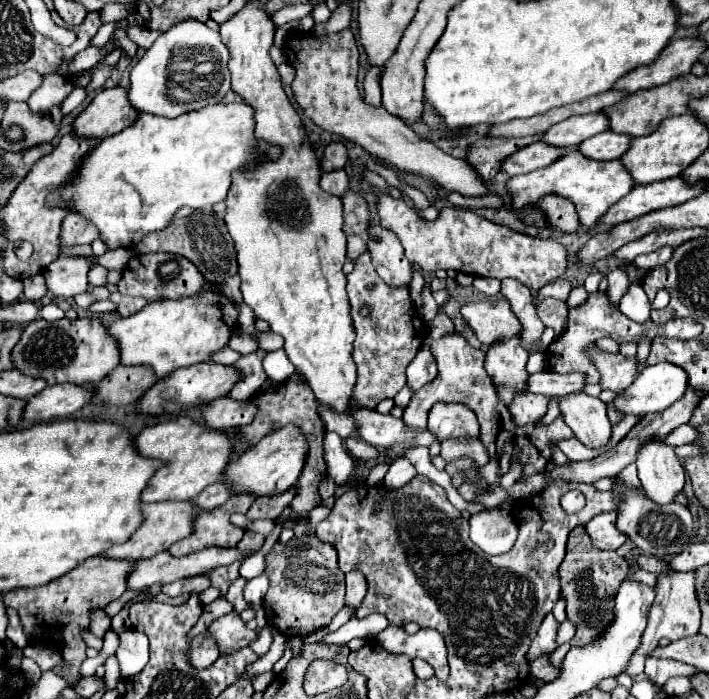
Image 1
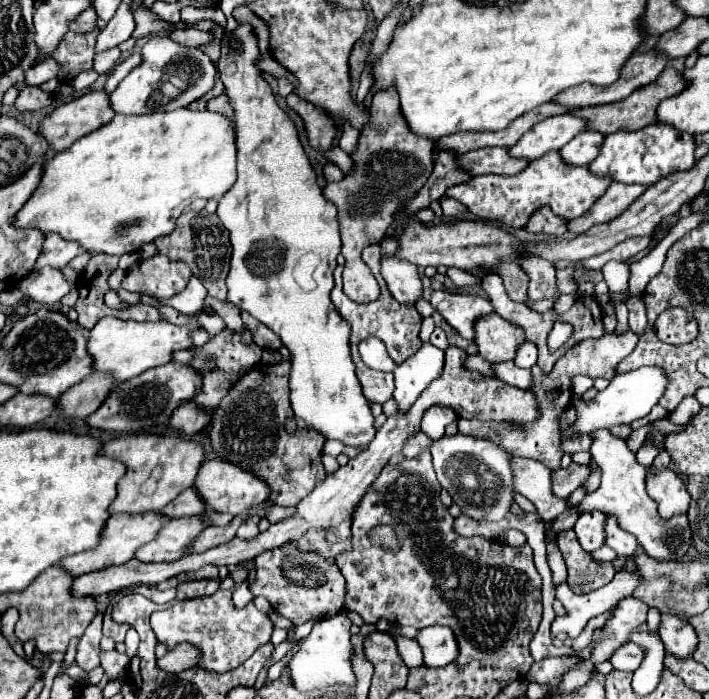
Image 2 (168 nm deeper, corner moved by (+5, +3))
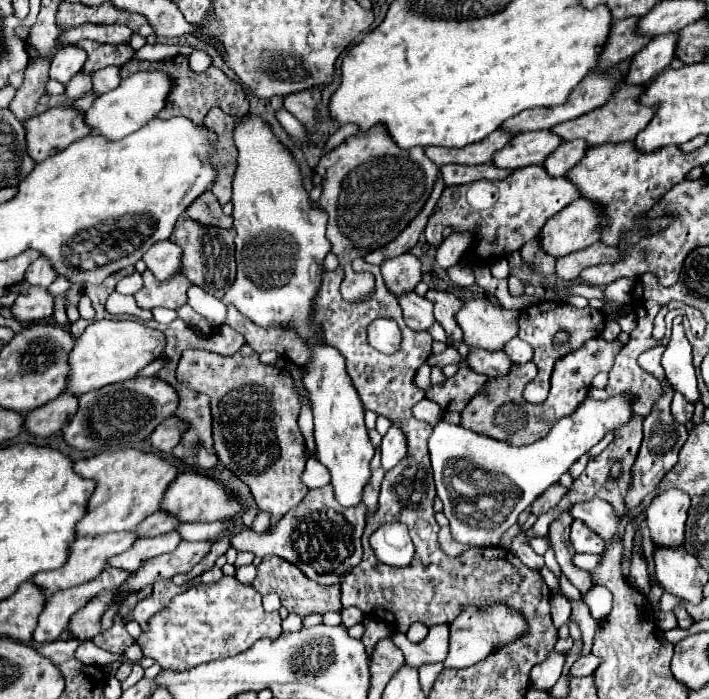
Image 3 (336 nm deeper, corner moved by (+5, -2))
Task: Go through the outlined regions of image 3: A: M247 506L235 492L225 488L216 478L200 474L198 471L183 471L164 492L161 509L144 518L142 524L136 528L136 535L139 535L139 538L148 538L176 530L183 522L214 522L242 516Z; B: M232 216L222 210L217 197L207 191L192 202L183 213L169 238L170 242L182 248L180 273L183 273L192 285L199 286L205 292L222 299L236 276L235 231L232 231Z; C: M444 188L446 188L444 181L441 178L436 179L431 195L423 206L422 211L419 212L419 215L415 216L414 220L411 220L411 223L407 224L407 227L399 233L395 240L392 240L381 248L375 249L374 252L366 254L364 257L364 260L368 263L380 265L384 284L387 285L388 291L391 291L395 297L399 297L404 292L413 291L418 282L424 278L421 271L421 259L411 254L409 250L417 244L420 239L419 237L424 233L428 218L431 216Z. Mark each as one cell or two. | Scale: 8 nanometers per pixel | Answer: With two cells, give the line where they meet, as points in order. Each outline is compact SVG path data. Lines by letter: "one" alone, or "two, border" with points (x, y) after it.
A: two, border (161, 509), (174, 515), (182, 522)
B: two, border (185, 214), (201, 223), (219, 225), (231, 229)
C: two, border (408, 252), (405, 251), (402, 254), (384, 259), (379, 264)

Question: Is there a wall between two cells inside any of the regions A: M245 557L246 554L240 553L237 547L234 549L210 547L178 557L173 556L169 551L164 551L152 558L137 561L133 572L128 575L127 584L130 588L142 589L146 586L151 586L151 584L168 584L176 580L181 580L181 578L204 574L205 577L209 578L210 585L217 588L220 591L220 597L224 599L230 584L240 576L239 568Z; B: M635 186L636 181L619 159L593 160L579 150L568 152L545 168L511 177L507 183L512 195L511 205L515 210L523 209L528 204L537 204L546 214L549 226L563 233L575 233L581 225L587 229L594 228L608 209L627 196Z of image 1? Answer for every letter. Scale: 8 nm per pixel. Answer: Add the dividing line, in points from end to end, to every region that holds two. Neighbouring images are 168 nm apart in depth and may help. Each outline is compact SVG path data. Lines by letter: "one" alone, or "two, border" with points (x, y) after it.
A: two, border (242, 559), (232, 561), (226, 565), (219, 565), (209, 569), (204, 574)
B: two, border (537, 203), (544, 193), (560, 193), (572, 203), (581, 224)

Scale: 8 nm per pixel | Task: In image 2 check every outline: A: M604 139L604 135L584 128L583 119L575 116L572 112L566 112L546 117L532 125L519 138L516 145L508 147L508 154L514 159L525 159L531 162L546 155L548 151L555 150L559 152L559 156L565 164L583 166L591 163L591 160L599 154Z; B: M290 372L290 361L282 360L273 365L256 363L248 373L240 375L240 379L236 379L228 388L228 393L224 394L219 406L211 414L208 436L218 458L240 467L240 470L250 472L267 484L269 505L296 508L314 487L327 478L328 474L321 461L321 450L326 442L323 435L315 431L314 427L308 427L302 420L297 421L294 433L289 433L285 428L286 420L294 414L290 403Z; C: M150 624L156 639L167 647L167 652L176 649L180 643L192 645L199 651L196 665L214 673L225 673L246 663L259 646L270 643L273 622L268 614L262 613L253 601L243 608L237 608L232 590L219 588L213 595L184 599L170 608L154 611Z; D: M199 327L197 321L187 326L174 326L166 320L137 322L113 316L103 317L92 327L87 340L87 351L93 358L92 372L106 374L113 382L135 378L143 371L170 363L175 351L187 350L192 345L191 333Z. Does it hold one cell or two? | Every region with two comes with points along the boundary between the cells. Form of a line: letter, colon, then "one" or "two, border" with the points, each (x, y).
A: two, border (584, 129), (577, 132), (557, 150)
B: one
C: one
D: one

